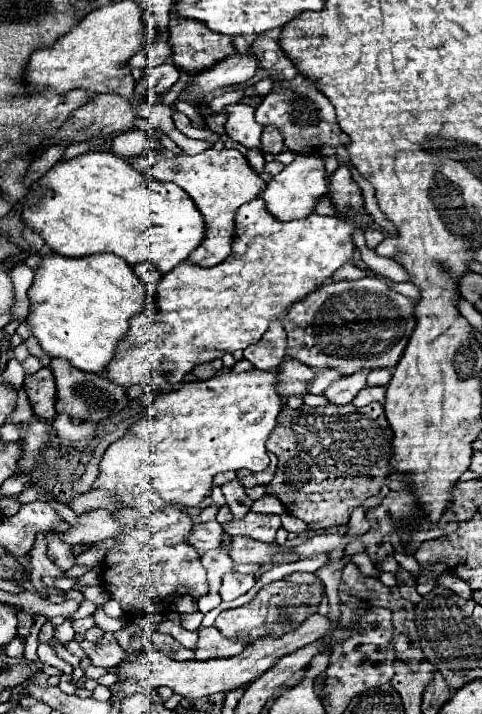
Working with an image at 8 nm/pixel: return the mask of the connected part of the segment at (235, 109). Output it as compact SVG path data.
M230 104L226 106L226 114L226 134L246 148L260 148L262 126L254 120L254 108L246 104Z

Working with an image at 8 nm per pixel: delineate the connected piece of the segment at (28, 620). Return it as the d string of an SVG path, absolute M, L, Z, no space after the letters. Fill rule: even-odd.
M19 611L17 614L17 618L19 621L17 627L18 635L24 638L28 637L34 623L33 617L24 611Z

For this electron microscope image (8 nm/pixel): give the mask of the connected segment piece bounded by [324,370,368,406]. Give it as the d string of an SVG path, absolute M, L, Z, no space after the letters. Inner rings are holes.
M362 370L350 378L340 378L324 390L324 396L328 398L330 404L338 404L338 406L350 404L354 396L366 386L366 376L368 376L368 370Z

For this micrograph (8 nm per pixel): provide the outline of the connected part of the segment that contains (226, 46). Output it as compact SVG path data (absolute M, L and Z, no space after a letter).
M174 10L170 12L170 44L174 48L174 66L188 74L208 70L214 62L222 62L222 58L236 54L230 36L212 34L202 22L180 20Z

